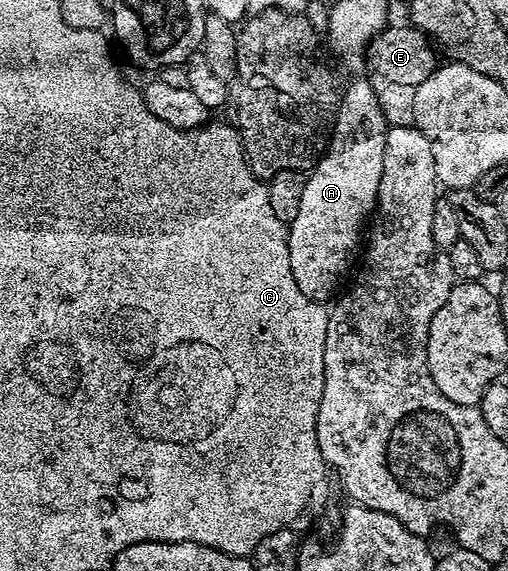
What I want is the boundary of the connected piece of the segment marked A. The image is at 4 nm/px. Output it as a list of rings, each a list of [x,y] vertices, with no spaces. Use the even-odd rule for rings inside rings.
[[[363,78],[349,83],[347,90],[345,86],[339,99],[339,114],[335,118],[335,128],[329,143],[327,166],[316,165],[306,175],[300,210],[297,212],[297,218],[290,222],[287,231],[289,268],[293,268],[293,280],[297,280],[297,288],[301,288],[301,292],[305,292],[309,300],[323,304],[328,301],[326,298],[334,299],[339,281],[346,276],[355,253],[358,250],[360,253],[359,237],[363,234],[363,225],[366,222],[368,225],[377,206],[379,185],[383,175],[383,149],[388,129],[389,125],[379,103],[379,90],[371,87]]]

